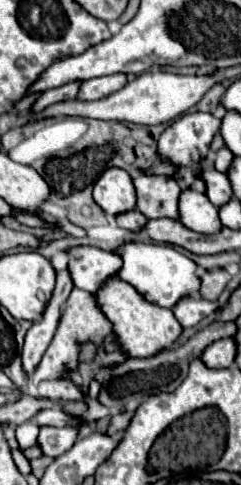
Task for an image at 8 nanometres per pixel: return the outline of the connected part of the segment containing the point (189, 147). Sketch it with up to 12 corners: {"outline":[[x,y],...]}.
{"outline":[[187,112],[159,138],[159,154],[205,192],[197,160],[207,156],[221,120]]}

